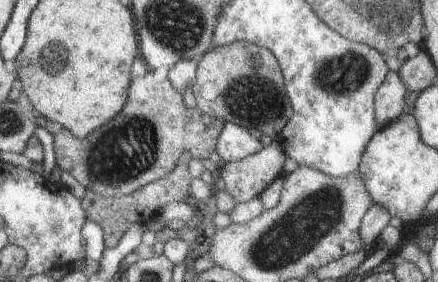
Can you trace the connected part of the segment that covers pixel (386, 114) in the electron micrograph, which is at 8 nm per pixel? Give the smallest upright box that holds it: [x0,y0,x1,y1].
[375,71,406,127]

